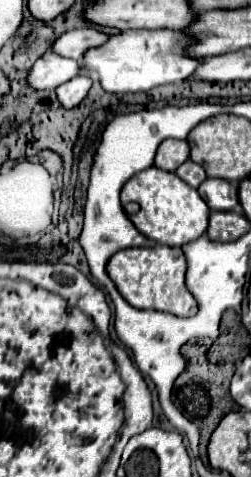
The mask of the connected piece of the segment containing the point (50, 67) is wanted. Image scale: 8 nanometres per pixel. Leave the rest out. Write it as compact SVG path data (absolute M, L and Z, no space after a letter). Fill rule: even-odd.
M47 52L47 56L39 58L27 78L33 88L39 90L55 90L57 86L65 84L67 80L79 76L83 66L75 60L67 60L55 52Z

